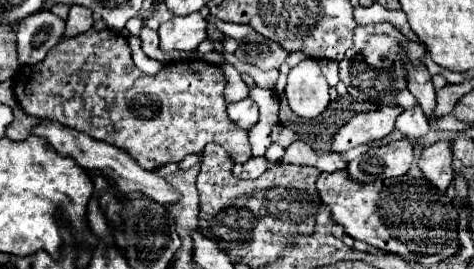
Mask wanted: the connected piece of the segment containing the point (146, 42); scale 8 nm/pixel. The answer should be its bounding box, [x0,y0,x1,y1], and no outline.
[141,27,177,63]

